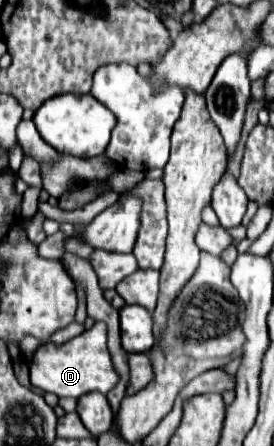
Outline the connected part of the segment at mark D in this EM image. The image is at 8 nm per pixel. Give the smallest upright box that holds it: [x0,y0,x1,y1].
[30,321,120,399]

